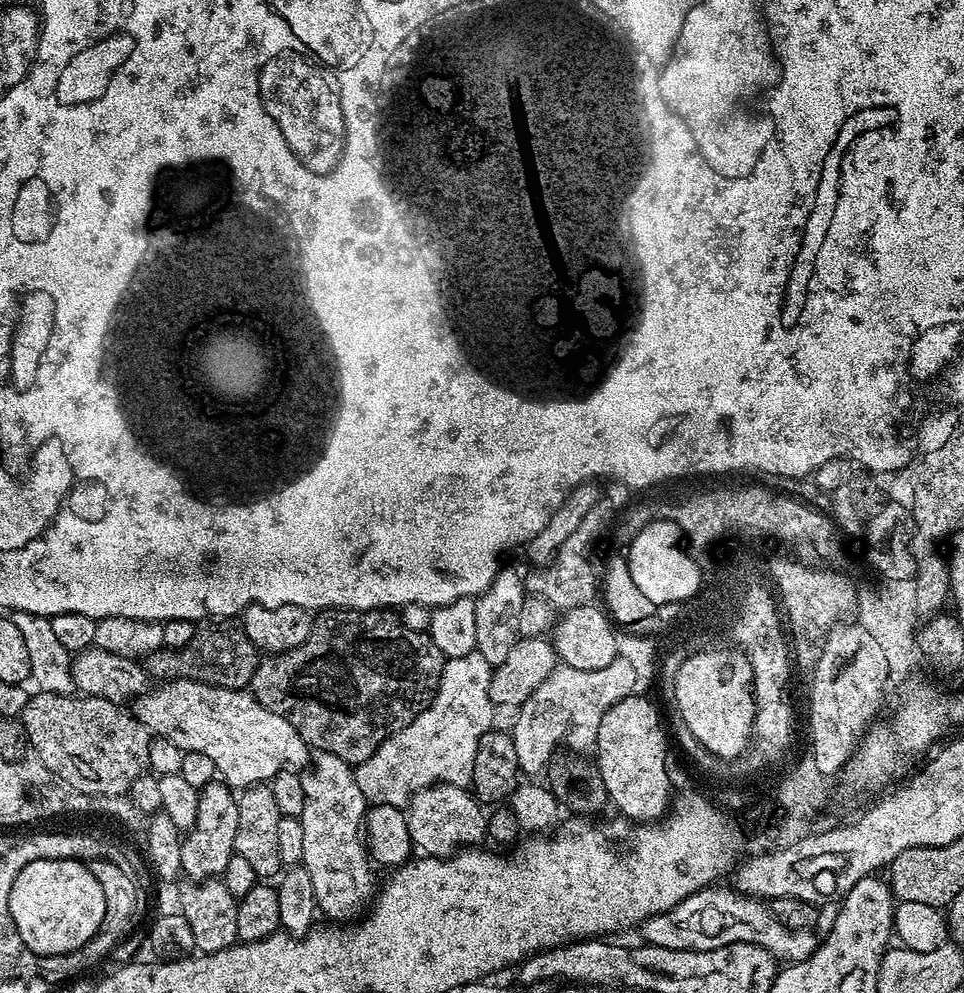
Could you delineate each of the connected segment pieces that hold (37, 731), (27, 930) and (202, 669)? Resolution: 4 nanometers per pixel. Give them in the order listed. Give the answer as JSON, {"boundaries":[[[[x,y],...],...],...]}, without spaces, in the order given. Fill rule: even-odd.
{"boundaries":[[[[37,691],[29,695],[18,719],[42,762],[78,792],[123,796],[134,778],[145,775],[154,737],[127,707],[106,698]]],[[[77,859],[30,862],[23,866],[18,878],[14,878],[13,889],[10,890],[10,918],[14,918],[14,926],[26,946],[39,956],[67,956],[95,938],[96,932],[105,927],[106,917],[110,912],[108,904],[110,897],[98,884],[98,879],[91,873],[89,865]]],[[[228,618],[199,625],[189,644],[175,648],[165,646],[146,654],[142,663],[149,677],[156,682],[170,680],[197,680],[203,684],[213,684],[219,688],[247,689],[254,678],[254,670],[260,665],[261,653],[246,638],[243,627]]]]}

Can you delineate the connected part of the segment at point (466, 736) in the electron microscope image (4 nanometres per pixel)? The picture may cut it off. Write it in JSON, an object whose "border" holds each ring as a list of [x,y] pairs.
{"border":[[[476,652],[462,654],[462,658],[454,658],[453,660],[445,659],[440,685],[430,707],[422,714],[418,714],[418,718],[414,718],[414,722],[410,722],[410,726],[398,730],[393,736],[387,736],[378,746],[378,750],[374,750],[374,754],[370,754],[370,758],[366,758],[366,762],[355,765],[354,769],[359,789],[362,790],[362,794],[365,796],[369,805],[385,804],[386,806],[394,806],[395,808],[404,808],[408,801],[412,799],[412,795],[415,792],[420,792],[423,788],[428,788],[432,784],[453,784],[459,788],[468,788],[471,785],[472,775],[474,774],[474,754],[478,754],[478,742],[482,738],[482,734],[493,731],[494,728],[494,724],[492,724],[494,705],[490,698],[489,686],[486,683],[492,679],[493,667],[494,665],[490,662],[480,659]]]}

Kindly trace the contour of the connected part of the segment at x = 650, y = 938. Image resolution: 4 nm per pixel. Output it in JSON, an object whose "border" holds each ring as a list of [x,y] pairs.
{"border":[[[713,886],[695,892],[678,906],[657,916],[651,916],[639,925],[640,940],[645,944],[662,946],[666,950],[718,950],[731,944],[753,944],[767,950],[780,962],[795,962],[810,958],[818,945],[818,936],[812,930],[790,930],[774,918],[771,907],[765,901],[746,896],[735,887]]]}

